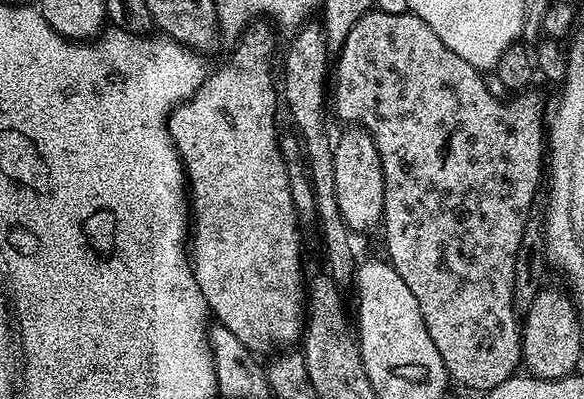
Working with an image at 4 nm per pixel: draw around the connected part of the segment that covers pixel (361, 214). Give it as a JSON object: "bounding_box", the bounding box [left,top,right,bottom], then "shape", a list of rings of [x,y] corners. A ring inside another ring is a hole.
{"bounding_box":[332,127,384,234],"shape":[[[350,127],[334,145],[332,171],[336,171],[336,203],[340,203],[340,215],[347,229],[355,234],[378,229],[382,223],[384,207],[384,175],[380,163],[380,151],[372,135],[361,127]]]}

